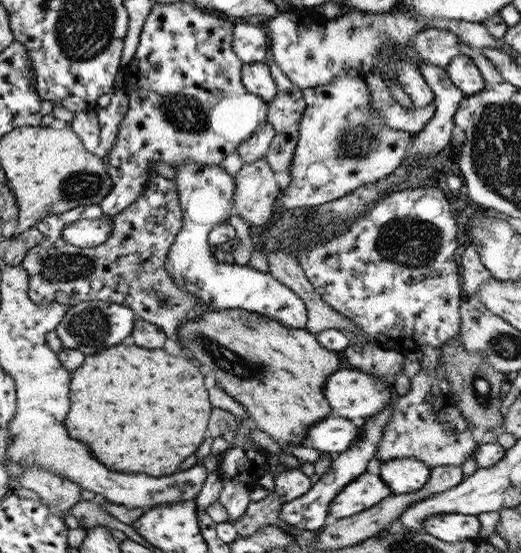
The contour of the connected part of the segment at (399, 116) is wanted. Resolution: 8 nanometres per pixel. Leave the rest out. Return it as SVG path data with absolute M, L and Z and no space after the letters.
M368 74L366 80L372 93L370 111L385 119L385 127L416 135L433 118L436 112L435 98L424 108L406 110L393 99L383 78L376 74Z

